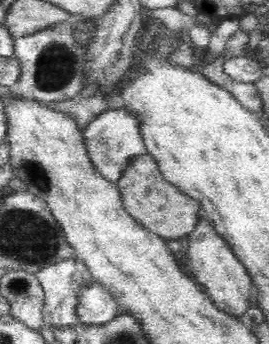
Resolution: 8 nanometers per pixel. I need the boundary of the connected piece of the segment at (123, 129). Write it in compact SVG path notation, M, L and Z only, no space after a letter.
M128 107L118 110L106 109L85 125L85 129L84 144L91 163L106 180L115 184L136 156L148 154L142 135L142 119L134 109Z

